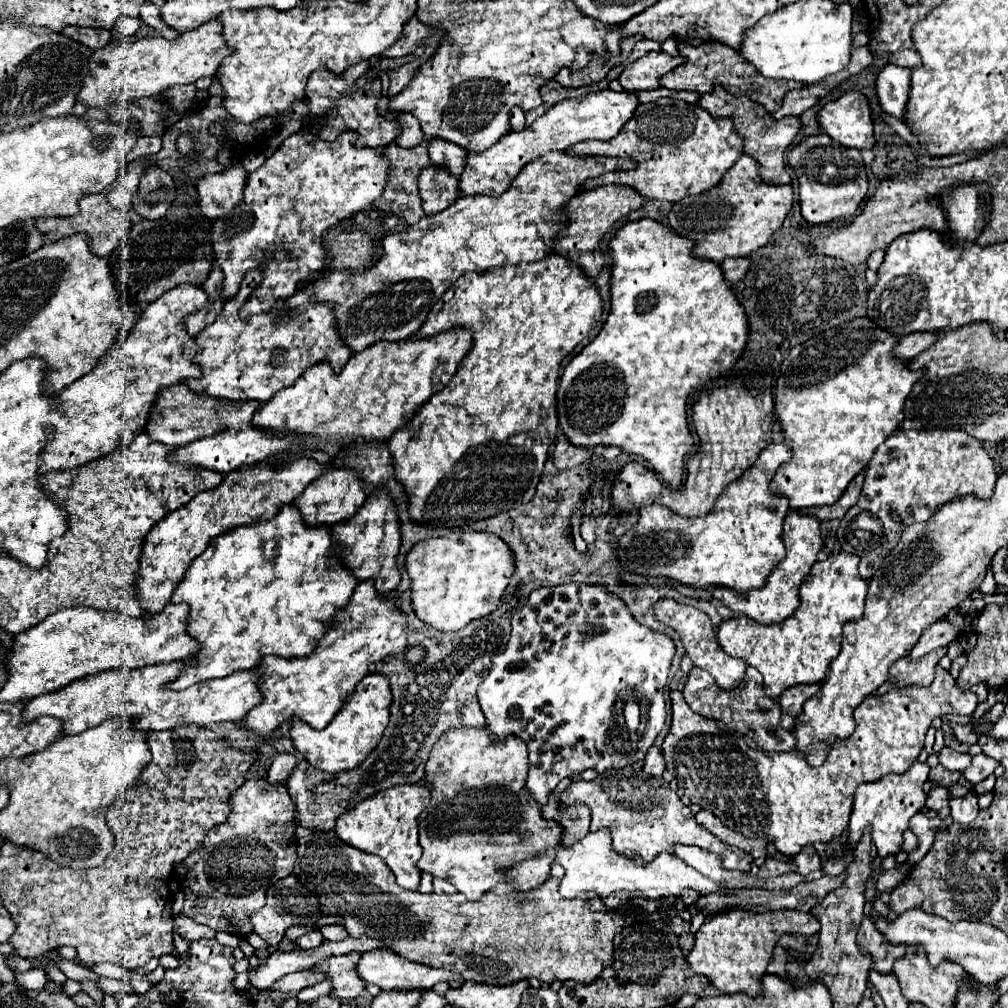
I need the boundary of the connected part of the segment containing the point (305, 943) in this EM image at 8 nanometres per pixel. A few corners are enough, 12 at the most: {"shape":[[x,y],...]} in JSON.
{"shape":[[319,930],[295,940],[297,950],[317,948],[323,942]]}

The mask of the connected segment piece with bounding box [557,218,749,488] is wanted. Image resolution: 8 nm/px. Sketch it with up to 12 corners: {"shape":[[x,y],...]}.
{"shape":[[641,218],[609,242],[607,322],[559,428],[671,488],[687,398],[743,354],[719,264]]}

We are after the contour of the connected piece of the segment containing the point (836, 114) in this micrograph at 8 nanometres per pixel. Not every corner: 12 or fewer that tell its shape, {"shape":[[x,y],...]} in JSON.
{"shape":[[847,92],[817,114],[841,146],[875,146],[867,98]]}

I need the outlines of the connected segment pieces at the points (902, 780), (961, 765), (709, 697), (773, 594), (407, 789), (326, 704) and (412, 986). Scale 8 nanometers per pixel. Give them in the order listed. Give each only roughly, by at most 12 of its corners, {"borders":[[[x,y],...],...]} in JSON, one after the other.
{"borders":[[[929,766],[861,784],[847,834],[853,850],[871,826],[881,858],[901,850],[923,810]],[[945,746],[939,762],[947,770],[963,772],[971,764],[969,754]],[[693,668],[683,698],[695,714],[753,738],[765,752],[795,748],[779,704],[755,668],[733,692]],[[819,520],[783,522],[785,558],[763,588],[713,598],[761,624],[789,618],[823,546]],[[423,782],[387,788],[345,812],[335,834],[377,854],[417,890]],[[355,588],[309,656],[261,658],[241,728],[297,716],[323,730],[373,664],[405,648],[405,614]],[[389,948],[365,952],[359,976],[381,990],[431,990],[461,974],[429,968]]]}

